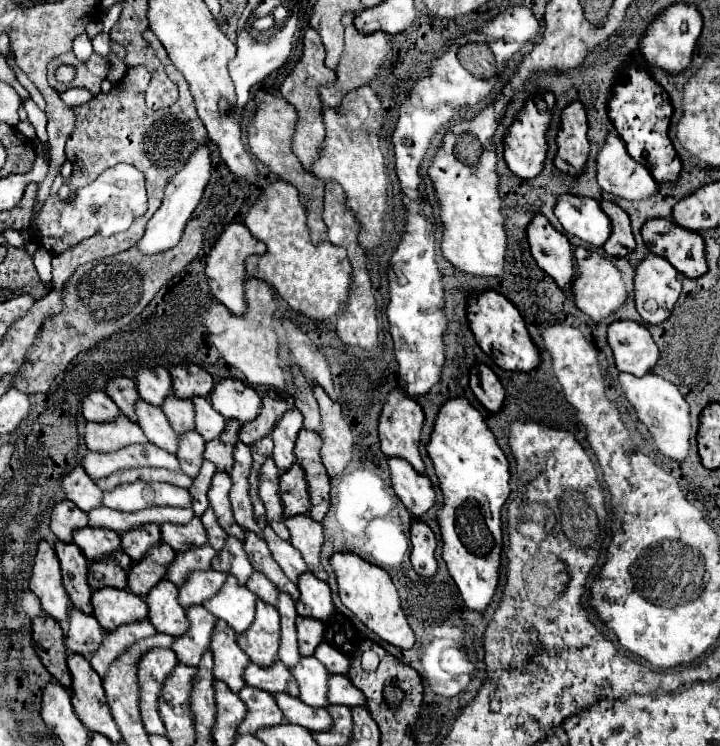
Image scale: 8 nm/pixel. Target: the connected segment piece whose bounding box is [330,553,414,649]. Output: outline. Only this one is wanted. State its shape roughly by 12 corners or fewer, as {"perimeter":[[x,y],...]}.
{"perimeter":[[334,553],[340,601],[386,643],[414,631],[392,577],[354,553]]}

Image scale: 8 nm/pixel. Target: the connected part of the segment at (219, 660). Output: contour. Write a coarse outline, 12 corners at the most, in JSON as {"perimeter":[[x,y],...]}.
{"perimeter":[[218,621],[212,635],[214,677],[234,693],[244,683],[248,655],[234,629]]}

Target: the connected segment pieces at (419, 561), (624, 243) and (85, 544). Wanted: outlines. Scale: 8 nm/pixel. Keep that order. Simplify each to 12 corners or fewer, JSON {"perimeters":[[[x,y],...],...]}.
{"perimeters":[[[412,523],[412,567],[420,577],[438,571],[436,537]],[[602,201],[612,235],[604,251],[612,257],[630,255],[636,241],[628,215],[618,205]],[[84,527],[74,543],[90,563],[122,549],[118,533]]]}

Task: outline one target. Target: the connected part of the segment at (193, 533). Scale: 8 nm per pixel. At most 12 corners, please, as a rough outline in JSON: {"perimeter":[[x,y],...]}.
{"perimeter":[[198,517],[188,527],[166,523],[162,539],[176,553],[208,545]]}

